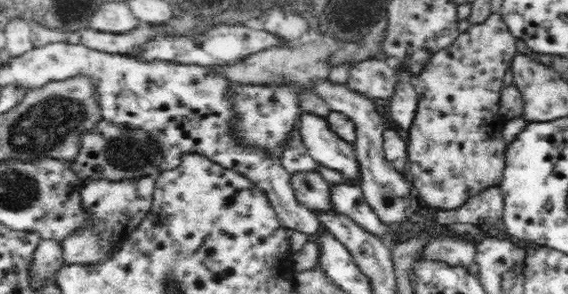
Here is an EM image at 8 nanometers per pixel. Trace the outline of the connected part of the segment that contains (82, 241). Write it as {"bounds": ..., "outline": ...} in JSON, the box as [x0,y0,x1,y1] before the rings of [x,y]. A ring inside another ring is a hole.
{"bounds":[62,231,120,264],"outline":[[[80,231],[77,235],[69,236],[62,244],[62,259],[65,264],[73,263],[102,263],[105,259],[112,256],[119,248],[120,243],[116,242],[107,250],[101,250],[96,243],[96,231]]]}

